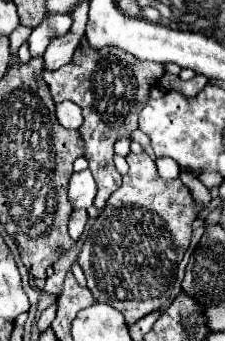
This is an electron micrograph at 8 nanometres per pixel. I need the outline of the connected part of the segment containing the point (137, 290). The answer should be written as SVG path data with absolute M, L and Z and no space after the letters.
M145 151L139 155L129 153L125 159L129 171L87 231L79 265L95 301L115 307L123 313L125 323L133 325L147 313L161 311L177 297L177 267L191 243L191 225L203 205L193 201L181 179L163 181L157 175L155 161Z

